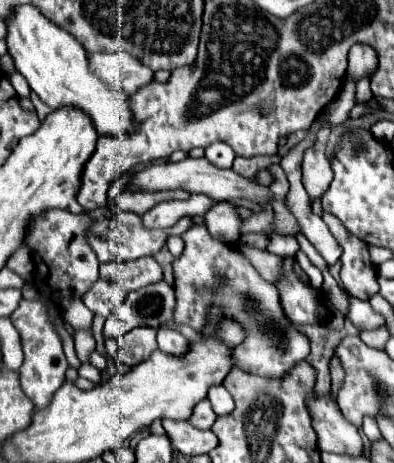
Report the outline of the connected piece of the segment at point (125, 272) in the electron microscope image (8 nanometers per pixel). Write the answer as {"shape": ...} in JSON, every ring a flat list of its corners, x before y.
{"shape":[[144,256,132,262,106,262,100,264,100,278,118,284,126,294,146,284,162,280,162,268,152,256]]}

